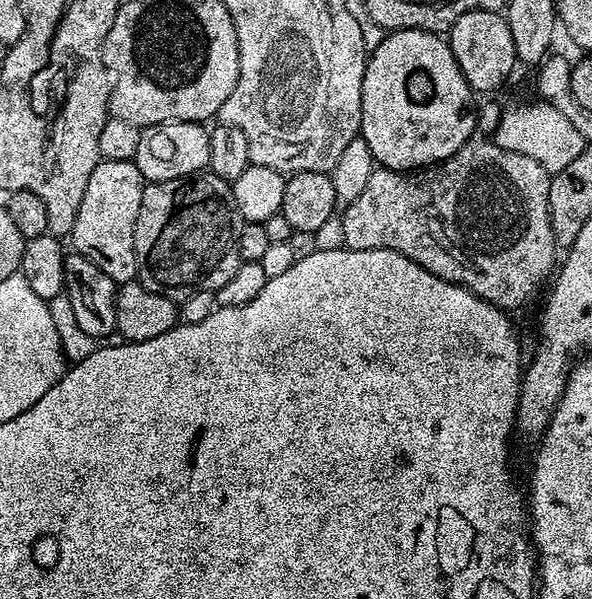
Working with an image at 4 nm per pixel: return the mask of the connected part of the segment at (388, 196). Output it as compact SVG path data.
M472 138L461 146L461 150L457 150L457 154L453 154L448 160L442 160L441 163L430 168L421 168L409 172L395 172L392 168L376 167L375 173L372 174L369 183L365 186L365 190L361 190L361 198L357 198L357 202L348 204L342 209L343 242L346 247L352 248L354 252L357 250L393 250L397 254L417 262L417 266L429 270L429 274L437 274L437 278L467 288L485 302L496 304L504 310L519 308L538 290L539 283L547 275L547 279L552 275L557 264L557 256L555 260L557 245L553 238L553 226L549 218L551 177L552 173L547 172L545 166L541 166L541 162L533 162L533 158L529 158L525 154L517 154L513 150L501 150L501 146L497 146L494 139L491 138L487 138L487 140Z

